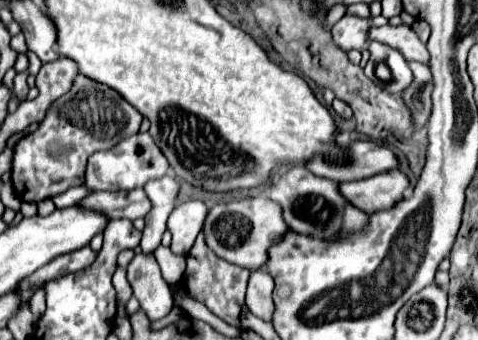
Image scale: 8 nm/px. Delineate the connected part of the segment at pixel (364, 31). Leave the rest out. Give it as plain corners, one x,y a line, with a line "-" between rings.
344,16
334,28
332,28
332,38
334,44
344,50
362,50
364,44
368,42
370,34
370,20
356,18
356,16

